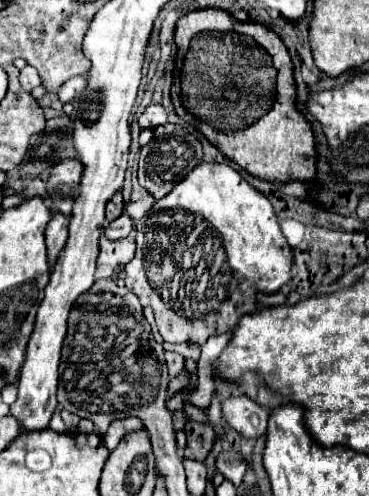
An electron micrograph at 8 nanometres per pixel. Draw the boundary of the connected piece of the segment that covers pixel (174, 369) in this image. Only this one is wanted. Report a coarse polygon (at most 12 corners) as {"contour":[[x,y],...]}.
{"contour":[[165,351],[169,375],[177,377],[183,371],[181,355]]}

